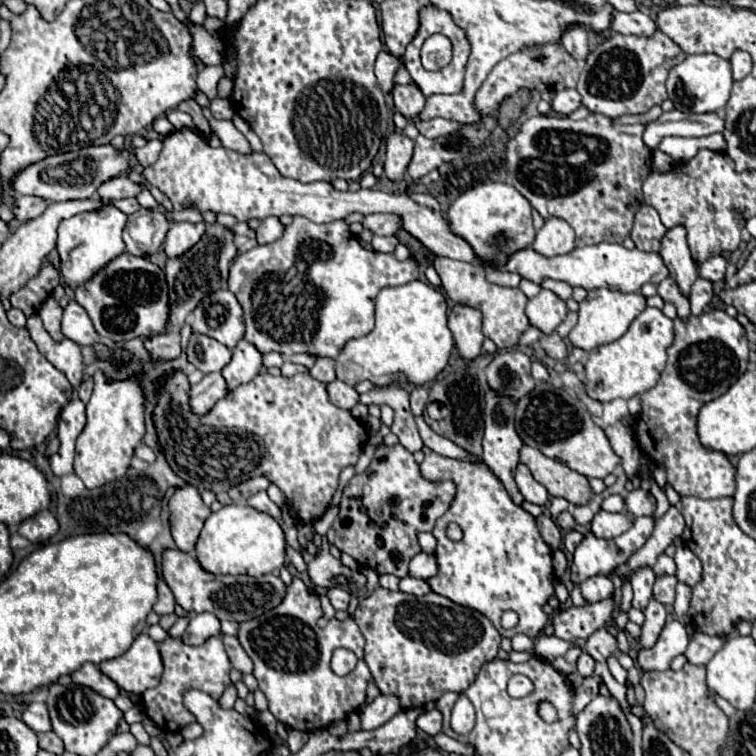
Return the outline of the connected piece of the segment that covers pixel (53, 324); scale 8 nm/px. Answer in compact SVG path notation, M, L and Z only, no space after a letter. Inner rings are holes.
M49 297L43 305L41 305L41 309L39 309L39 317L43 319L43 327L45 327L45 331L51 335L51 339L53 341L63 341L65 339L65 335L61 333L61 313L63 313L63 309L57 305L57 301L53 299L53 297Z

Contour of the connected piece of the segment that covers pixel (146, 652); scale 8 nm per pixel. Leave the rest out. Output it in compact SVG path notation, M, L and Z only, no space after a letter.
M143 631L129 651L115 659L107 659L99 669L111 677L127 693L141 695L149 687L155 687L163 673L163 661L159 655L159 645Z

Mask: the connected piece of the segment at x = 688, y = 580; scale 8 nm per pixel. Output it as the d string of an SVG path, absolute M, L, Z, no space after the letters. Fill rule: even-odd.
M685 545L677 547L675 553L675 563L677 563L677 579L683 581L685 585L693 587L697 581L701 581L701 561L693 555L693 551Z

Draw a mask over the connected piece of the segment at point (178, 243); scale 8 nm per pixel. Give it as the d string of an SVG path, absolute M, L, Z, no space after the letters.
M173 223L167 239L165 239L165 253L167 257L181 257L181 253L189 251L205 233L205 223L193 225L193 223Z

